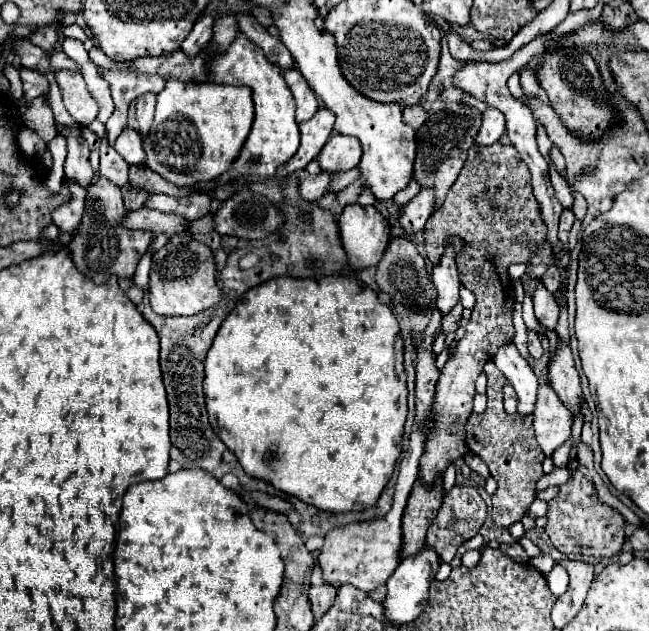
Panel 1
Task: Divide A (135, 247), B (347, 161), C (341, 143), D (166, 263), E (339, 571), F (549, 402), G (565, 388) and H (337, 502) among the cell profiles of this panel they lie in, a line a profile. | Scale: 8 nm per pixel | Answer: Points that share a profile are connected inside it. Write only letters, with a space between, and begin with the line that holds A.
A
B C
D
E
F
G
H

